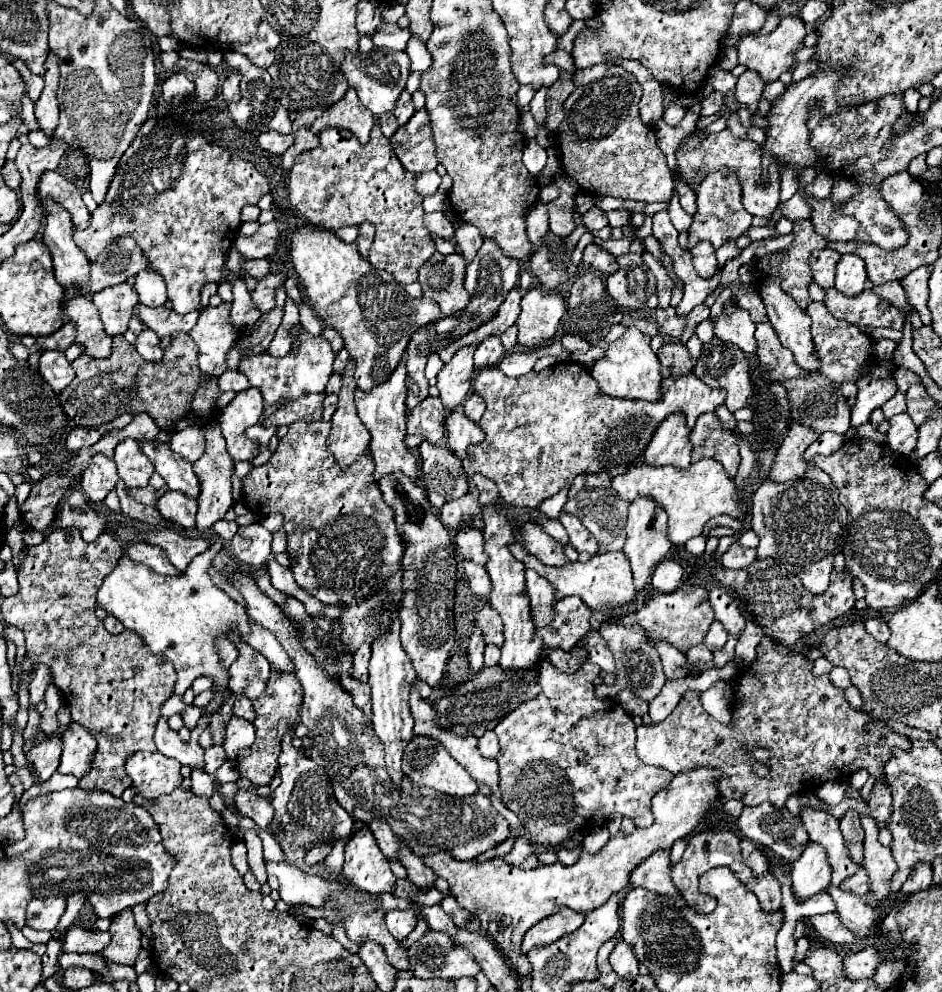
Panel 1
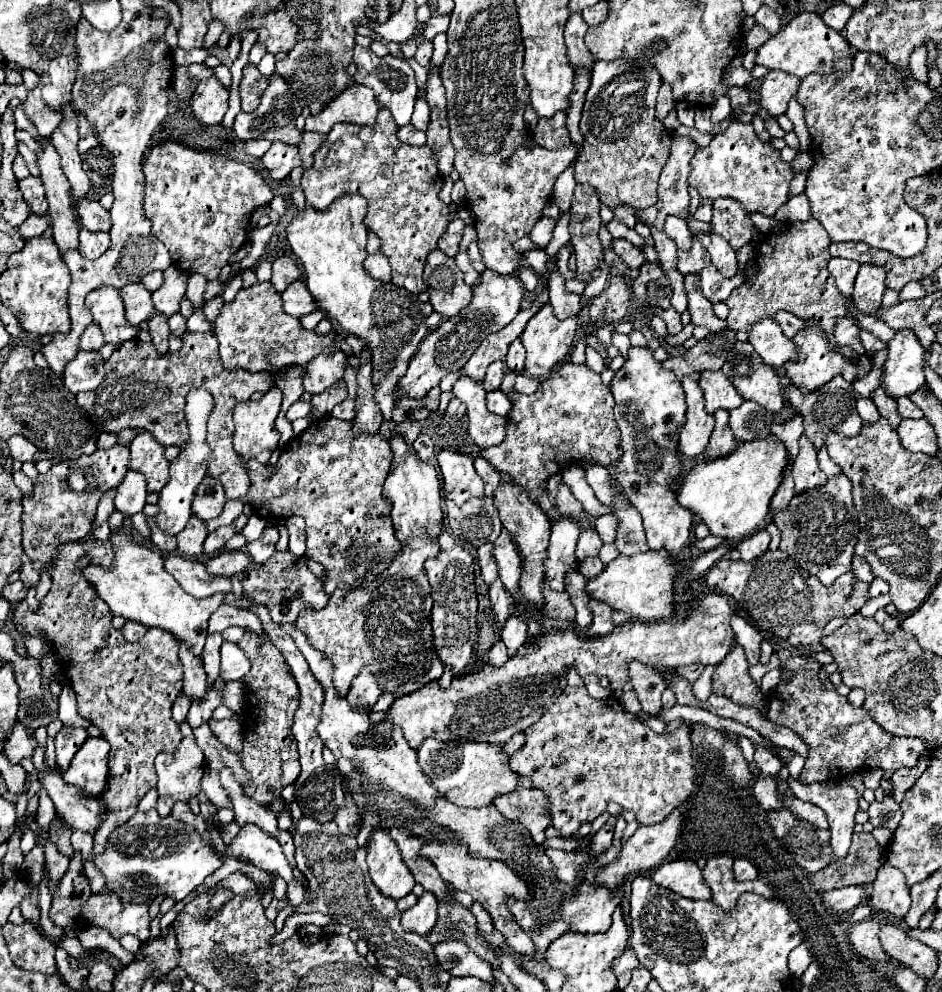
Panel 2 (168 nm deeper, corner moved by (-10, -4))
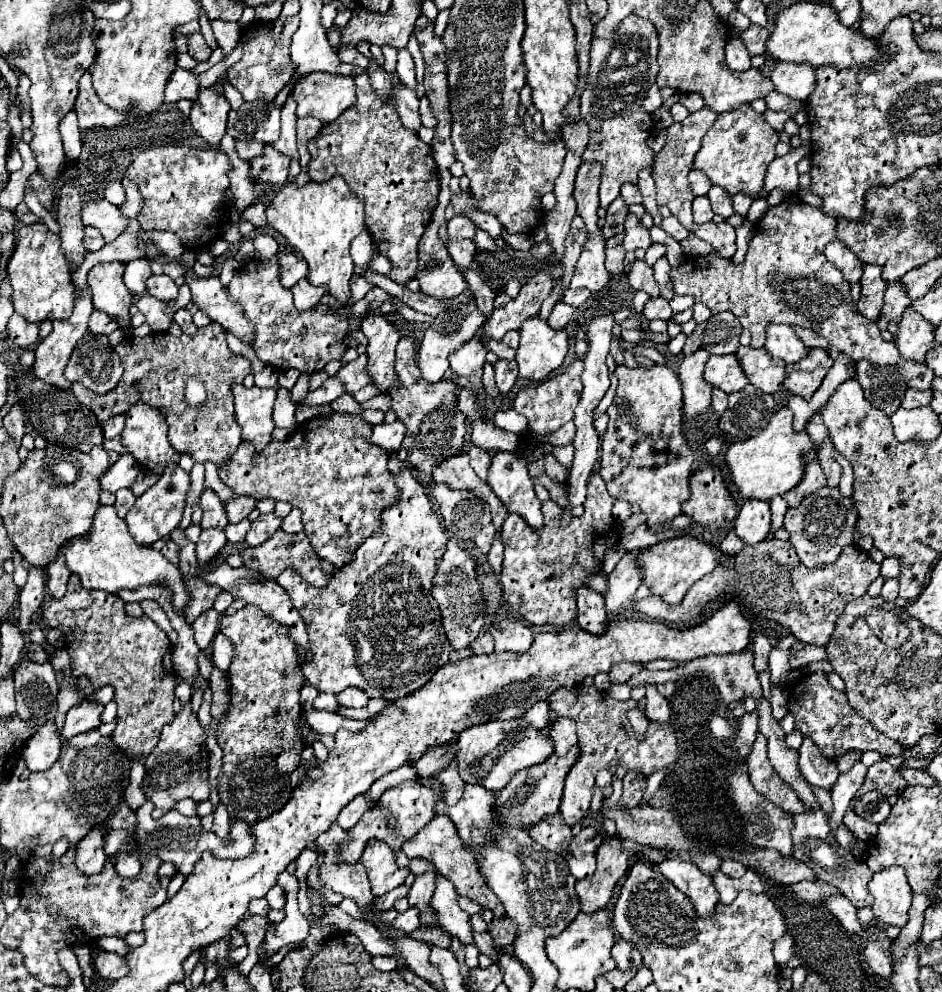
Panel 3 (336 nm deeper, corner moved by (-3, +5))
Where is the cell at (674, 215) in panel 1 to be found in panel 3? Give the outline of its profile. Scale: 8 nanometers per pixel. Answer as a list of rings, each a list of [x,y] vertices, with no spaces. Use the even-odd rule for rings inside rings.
[[[689,171],[689,183],[691,183],[691,191],[695,197],[707,195],[707,191],[711,189],[709,179],[701,171]]]

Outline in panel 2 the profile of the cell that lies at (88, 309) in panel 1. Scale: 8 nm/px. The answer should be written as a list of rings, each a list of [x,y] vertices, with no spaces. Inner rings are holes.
[[[104,284],[102,288],[92,290],[86,296],[86,308],[92,310],[94,322],[100,324],[108,344],[114,344],[118,348],[122,346],[122,342],[136,338],[138,328],[128,324],[118,288]]]

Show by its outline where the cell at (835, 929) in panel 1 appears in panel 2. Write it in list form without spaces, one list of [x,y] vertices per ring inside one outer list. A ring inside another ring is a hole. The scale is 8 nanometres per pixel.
[[[870,918],[870,920],[862,920],[858,924],[852,924],[848,938],[854,944],[854,948],[858,950],[858,954],[886,964],[886,962],[890,962],[890,956],[886,956],[886,952],[882,950],[878,932],[880,932],[880,922]]]

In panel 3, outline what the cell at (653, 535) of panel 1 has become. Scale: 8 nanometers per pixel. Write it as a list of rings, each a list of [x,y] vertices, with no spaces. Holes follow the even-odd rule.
[[[617,365],[617,391],[611,407],[607,409],[609,427],[603,437],[603,451],[601,451],[601,465],[599,473],[607,485],[607,491],[613,497],[633,501],[641,507],[647,515],[647,527],[665,525],[681,515],[681,505],[689,499],[689,473],[693,463],[693,453],[683,437],[681,431],[681,407],[683,407],[683,393],[677,373],[667,365],[653,365],[651,369],[637,365]]]

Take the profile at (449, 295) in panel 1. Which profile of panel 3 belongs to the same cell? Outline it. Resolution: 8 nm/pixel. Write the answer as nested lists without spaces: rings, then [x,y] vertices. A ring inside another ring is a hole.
[[[441,171],[441,179],[439,179],[439,201],[437,201],[437,207],[435,207],[435,211],[431,215],[431,223],[429,223],[427,231],[423,233],[423,237],[419,241],[419,271],[417,271],[417,281],[421,283],[421,293],[431,295],[435,299],[451,299],[451,297],[457,297],[457,295],[461,295],[461,293],[467,291],[465,277],[455,267],[453,259],[447,253],[445,241],[439,237],[439,227],[445,223],[445,213],[443,211],[449,205],[449,197],[451,197],[449,179],[451,179],[451,173],[449,171]]]

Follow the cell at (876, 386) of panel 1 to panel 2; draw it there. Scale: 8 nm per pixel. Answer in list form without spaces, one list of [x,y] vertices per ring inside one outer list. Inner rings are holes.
[[[910,330],[896,332],[896,336],[888,342],[882,386],[890,396],[908,396],[926,382],[924,352],[926,348],[918,344],[918,338]]]

